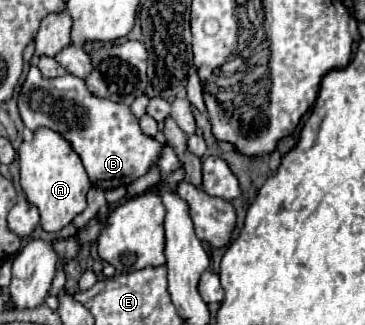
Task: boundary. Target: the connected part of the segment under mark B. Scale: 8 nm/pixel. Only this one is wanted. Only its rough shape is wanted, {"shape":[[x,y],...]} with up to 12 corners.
{"shape":[[32,66],[18,108],[82,158],[94,188],[182,166],[122,102]]}

